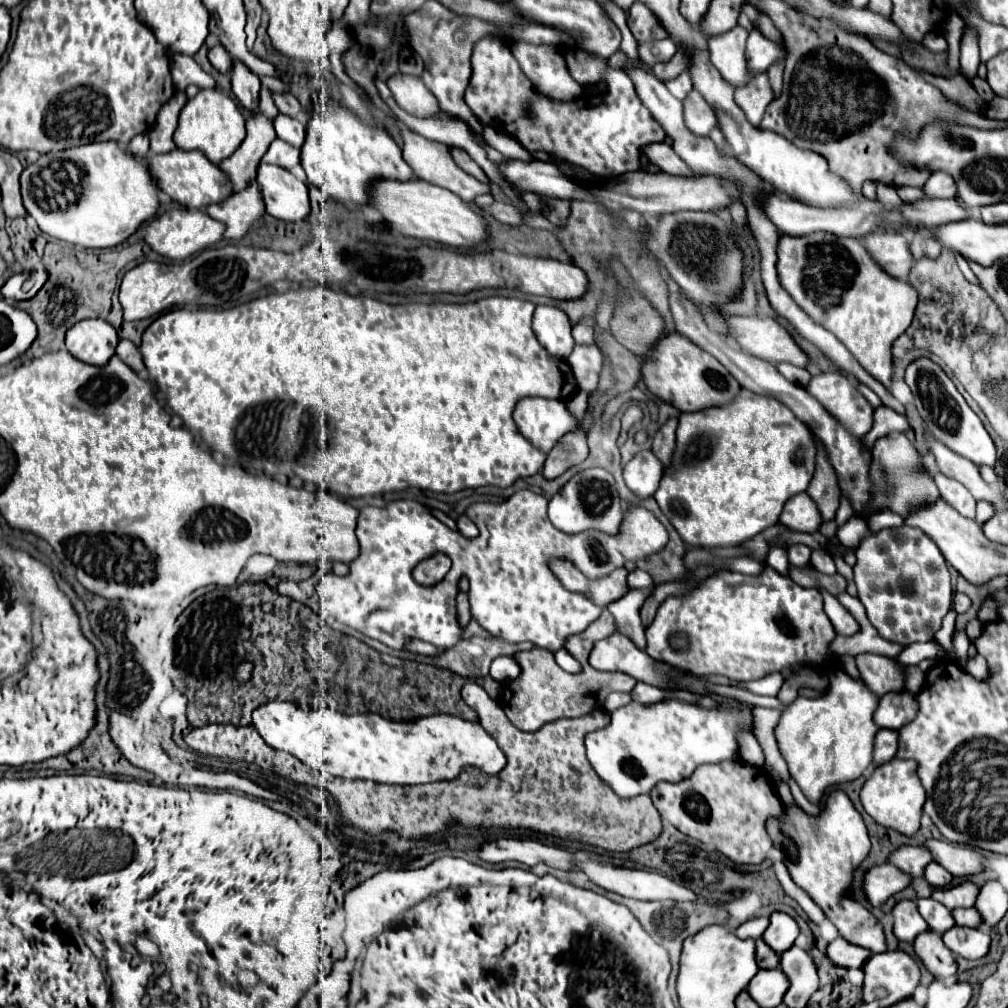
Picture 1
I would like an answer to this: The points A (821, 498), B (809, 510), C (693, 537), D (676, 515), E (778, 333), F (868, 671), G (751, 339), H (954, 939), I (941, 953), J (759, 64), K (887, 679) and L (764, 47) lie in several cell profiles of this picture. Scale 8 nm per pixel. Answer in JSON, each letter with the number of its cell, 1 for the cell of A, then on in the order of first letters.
{"A":1,"B":2,"C":3,"D":3,"E":4,"F":5,"G":4,"H":6,"I":7,"J":8,"K":5,"L":8}

